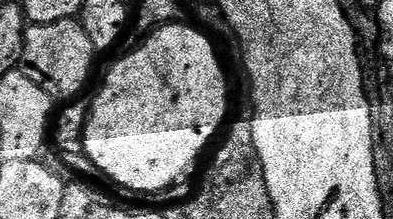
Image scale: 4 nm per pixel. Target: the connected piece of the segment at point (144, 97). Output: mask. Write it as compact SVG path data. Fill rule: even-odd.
M175 24L173 26L162 26L159 30L153 31L150 38L143 46L138 46L127 58L122 58L106 74L106 79L102 82L102 87L98 90L98 95L90 102L90 118L86 121L86 131L82 148L85 157L90 157L90 162L102 174L107 174L118 186L123 186L126 190L135 190L138 194L158 194L161 190L166 190L177 178L182 178L198 162L198 157L206 150L206 145L218 134L218 129L222 126L222 121L226 118L226 109L230 106L230 90L226 87L226 74L222 71L222 62L218 59L218 54L214 51L214 46L210 43L210 38L206 34L201 34L194 26L187 24Z

